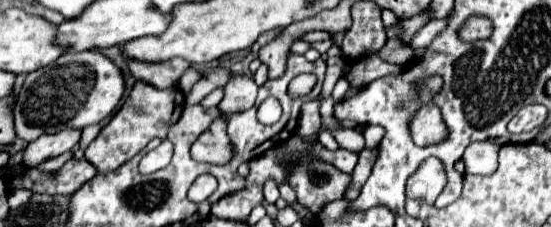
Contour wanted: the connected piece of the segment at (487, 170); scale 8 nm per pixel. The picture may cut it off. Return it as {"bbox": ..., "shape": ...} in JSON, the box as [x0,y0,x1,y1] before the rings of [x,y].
{"bbox":[465,141,499,175],"shape":[[[475,141],[471,143],[465,153],[465,173],[467,175],[491,175],[497,169],[497,151],[499,145],[489,141]]]}

